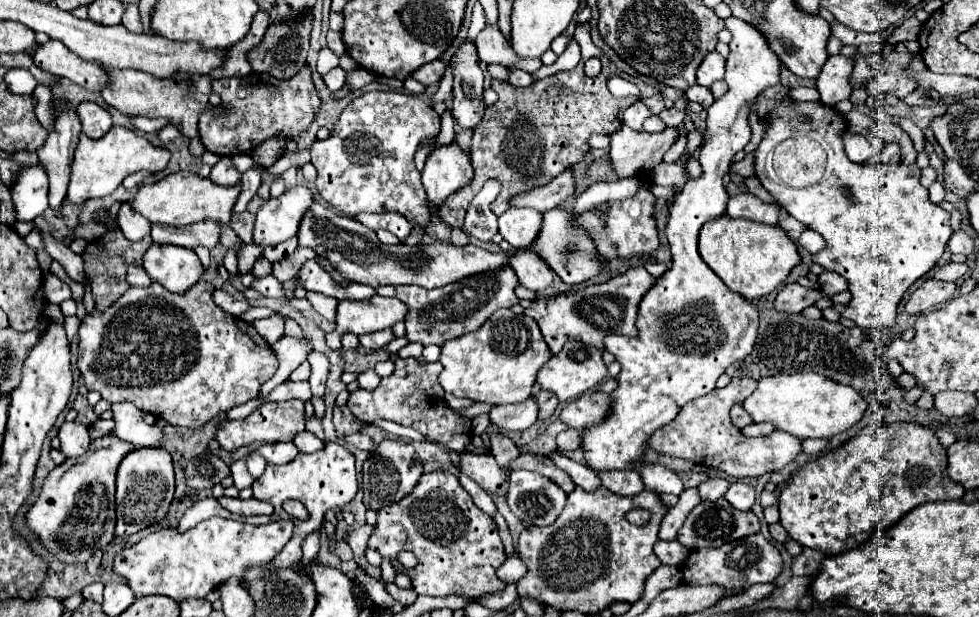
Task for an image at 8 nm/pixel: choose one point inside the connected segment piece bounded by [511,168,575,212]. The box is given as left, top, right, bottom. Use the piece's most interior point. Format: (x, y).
(559, 189)

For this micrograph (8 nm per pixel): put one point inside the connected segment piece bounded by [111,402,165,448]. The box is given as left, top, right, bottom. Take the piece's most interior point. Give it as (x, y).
(130, 426)

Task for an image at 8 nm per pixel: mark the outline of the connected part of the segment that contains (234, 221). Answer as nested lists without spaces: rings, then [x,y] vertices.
[[[241,212],[241,214],[231,214],[231,220],[229,220],[229,226],[231,226],[231,230],[233,232],[237,232],[237,236],[245,242],[245,244],[249,244],[251,240],[253,240],[253,236],[251,236],[251,230],[253,230],[253,224],[255,224],[255,214],[251,214],[251,212]]]

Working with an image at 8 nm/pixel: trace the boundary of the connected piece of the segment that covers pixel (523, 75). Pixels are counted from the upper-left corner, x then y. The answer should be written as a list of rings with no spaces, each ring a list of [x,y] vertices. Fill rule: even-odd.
[[[511,68],[511,76],[509,76],[509,82],[511,82],[513,86],[529,86],[529,84],[533,84],[533,78],[531,78],[527,72],[523,72],[523,70]]]

